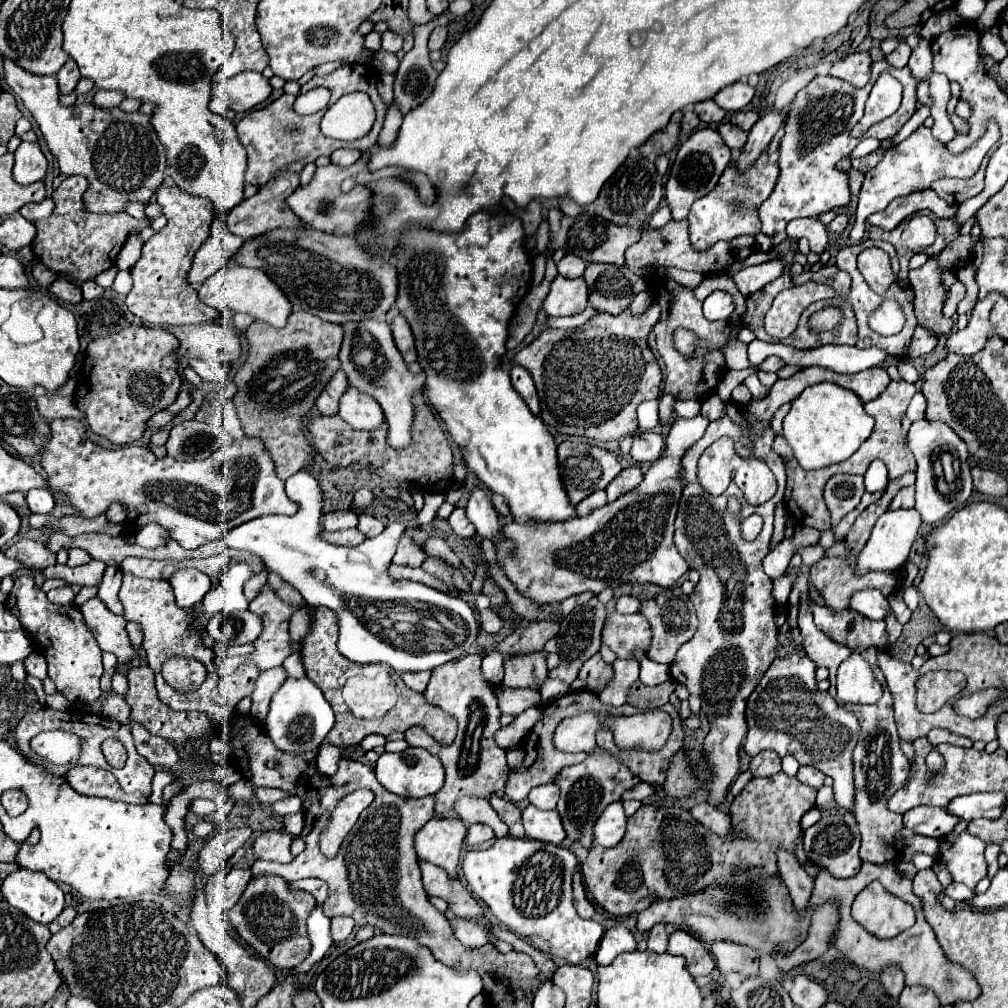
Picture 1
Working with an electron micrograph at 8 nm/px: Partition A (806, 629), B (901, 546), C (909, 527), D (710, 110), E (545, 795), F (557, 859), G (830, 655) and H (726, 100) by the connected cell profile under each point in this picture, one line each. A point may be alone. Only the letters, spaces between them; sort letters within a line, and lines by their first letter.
A G
B C
D
E
F
H

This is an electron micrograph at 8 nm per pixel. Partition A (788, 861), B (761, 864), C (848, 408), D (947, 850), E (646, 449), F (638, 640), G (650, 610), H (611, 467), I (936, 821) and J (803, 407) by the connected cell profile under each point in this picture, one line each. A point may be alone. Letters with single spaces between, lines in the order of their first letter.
A
B
C J
D
E
F
G
H
I

